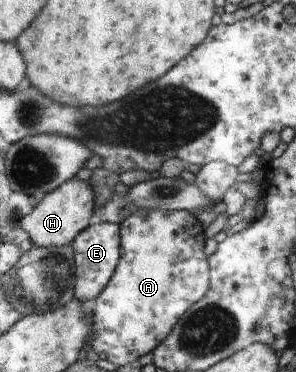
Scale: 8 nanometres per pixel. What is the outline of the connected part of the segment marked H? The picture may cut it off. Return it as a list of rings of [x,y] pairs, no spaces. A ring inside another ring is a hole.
[[[68,180],[53,192],[46,193],[33,212],[20,220],[19,227],[28,234],[32,246],[43,248],[67,246],[95,221],[94,204],[94,192],[88,181]]]

